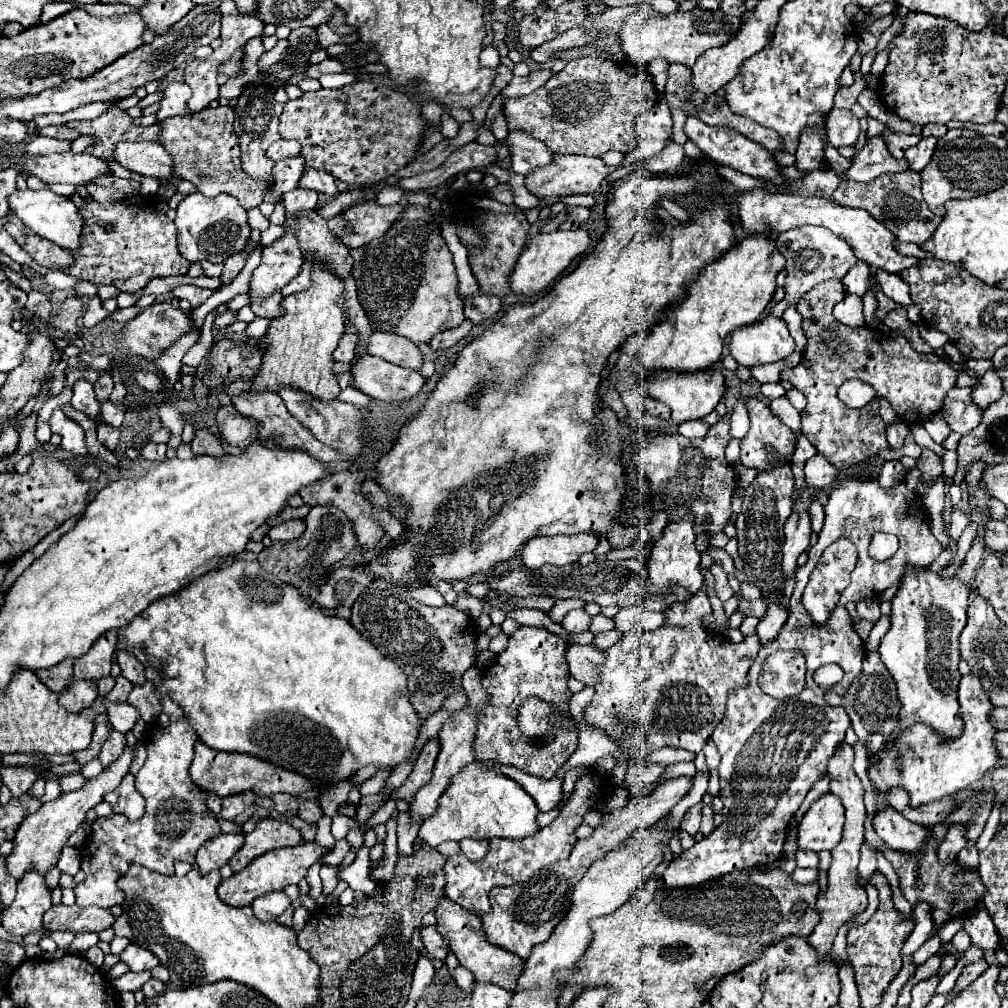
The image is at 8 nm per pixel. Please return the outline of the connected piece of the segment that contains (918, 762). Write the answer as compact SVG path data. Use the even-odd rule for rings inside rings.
M970 673L960 679L958 703L964 721L964 731L960 737L946 739L944 735L938 735L938 731L932 731L930 725L914 723L912 727L900 731L896 741L884 745L878 755L870 757L868 779L876 789L876 813L890 807L888 795L892 787L902 787L910 795L910 807L920 807L966 789L996 765L998 751L992 745L996 729L988 723L988 715L994 705L990 703L976 675Z

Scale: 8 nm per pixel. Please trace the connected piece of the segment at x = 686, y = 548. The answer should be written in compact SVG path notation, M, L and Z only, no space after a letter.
M682 517L682 519L672 521L664 527L662 537L652 545L652 553L650 553L650 559L646 563L646 567L648 567L648 589L652 593L660 591L664 587L670 587L670 585L684 585L692 593L696 593L702 587L704 575L698 569L700 553L698 553L694 541L696 541L696 535L694 535L690 517Z

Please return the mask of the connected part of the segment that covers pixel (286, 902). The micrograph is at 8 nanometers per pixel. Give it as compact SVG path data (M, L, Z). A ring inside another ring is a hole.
M270 891L270 895L260 895L254 899L252 909L260 921L274 921L282 911L290 907L290 903L292 901L284 891Z

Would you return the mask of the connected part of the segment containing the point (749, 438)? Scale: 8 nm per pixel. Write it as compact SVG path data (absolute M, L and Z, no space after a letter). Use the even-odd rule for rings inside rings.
M748 397L746 409L750 415L750 431L744 439L746 457L740 457L740 463L752 469L768 469L770 461L764 445L772 445L782 459L790 459L796 447L792 429L770 411L762 397Z

